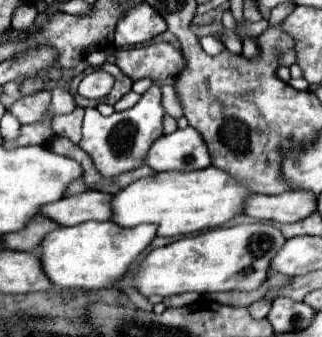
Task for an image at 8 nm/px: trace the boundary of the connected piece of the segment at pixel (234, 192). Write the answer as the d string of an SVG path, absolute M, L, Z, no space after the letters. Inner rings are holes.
M216 167L196 173L156 173L152 177L134 181L112 197L110 221L122 229L132 229L140 223L154 223L158 225L160 237L188 235L210 227L220 227L222 223L230 221L238 213L242 197L248 193L250 191L238 185L228 173Z

